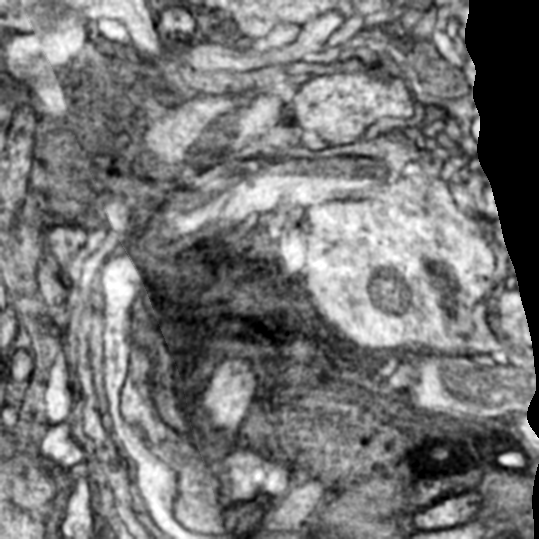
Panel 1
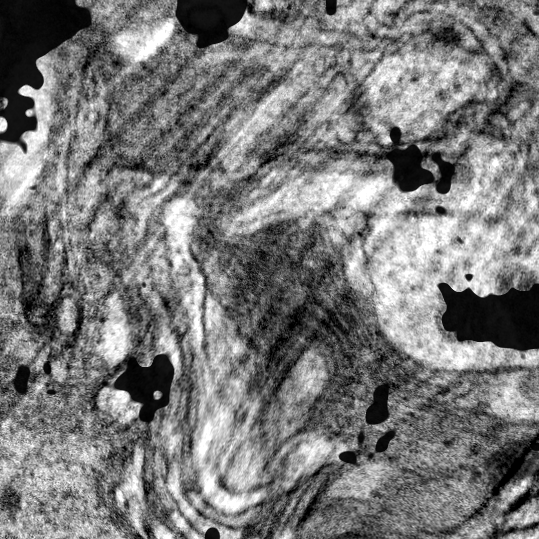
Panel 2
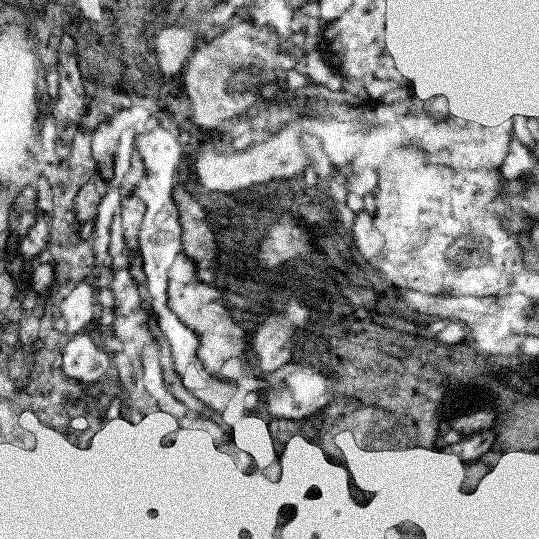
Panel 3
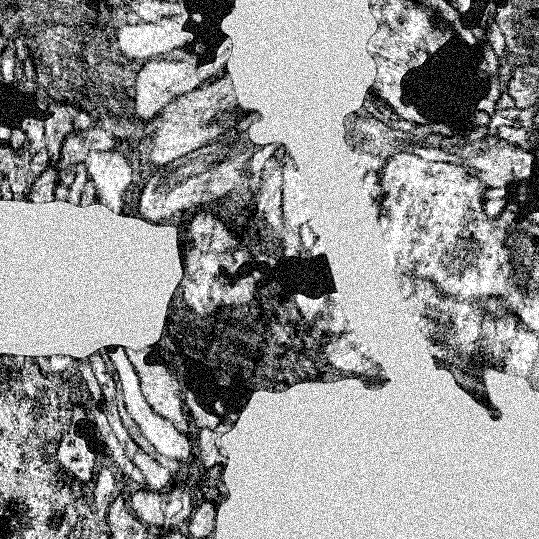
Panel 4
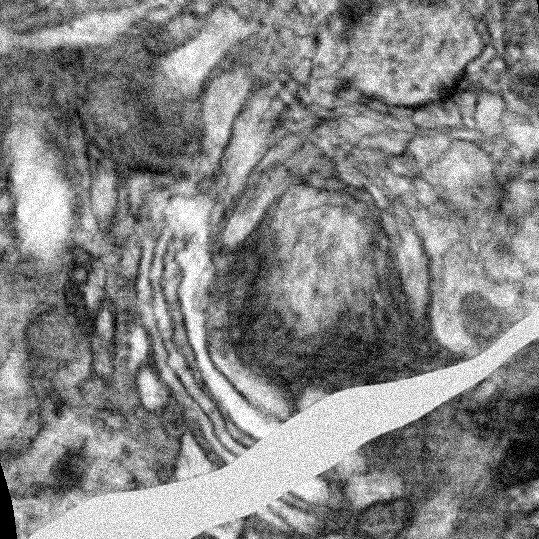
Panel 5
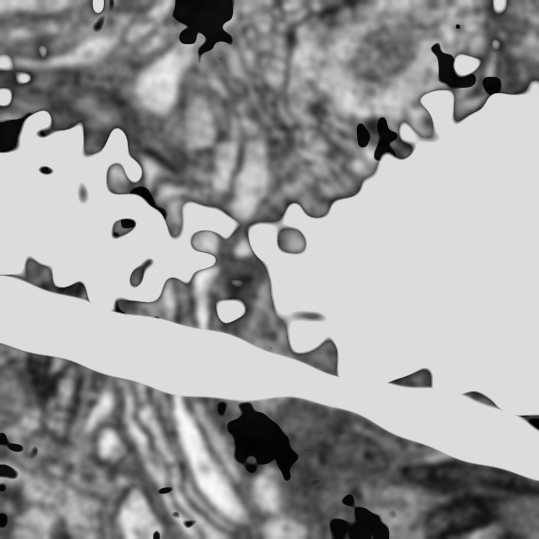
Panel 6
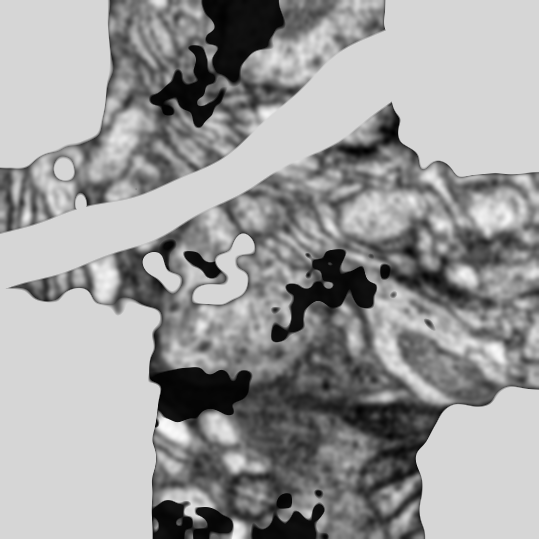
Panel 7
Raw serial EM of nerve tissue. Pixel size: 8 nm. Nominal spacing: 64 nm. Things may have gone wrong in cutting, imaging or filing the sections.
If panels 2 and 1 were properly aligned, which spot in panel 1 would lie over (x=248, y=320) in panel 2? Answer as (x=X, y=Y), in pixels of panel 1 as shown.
(x=164, y=406)

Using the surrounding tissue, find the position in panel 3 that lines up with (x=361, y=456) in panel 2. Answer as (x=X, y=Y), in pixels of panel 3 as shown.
(x=356, y=400)

